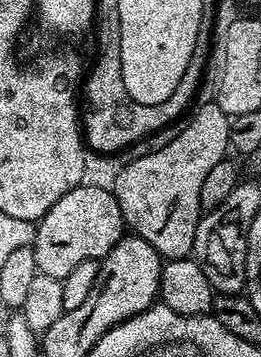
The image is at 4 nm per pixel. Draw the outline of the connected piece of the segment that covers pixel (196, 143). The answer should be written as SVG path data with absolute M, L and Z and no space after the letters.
M205 101L197 104L191 113L192 122L185 129L181 128L177 131L174 139L170 139L170 143L166 143L162 151L142 155L142 159L129 160L121 168L114 188L116 202L124 216L125 226L135 236L146 239L146 243L150 243L150 247L154 247L154 251L164 259L188 257L191 254L194 231L202 216L199 201L202 183L205 182L206 175L214 170L220 161L225 160L227 153L224 152L229 152L230 149L228 142L231 129L230 118L226 111L222 111L220 105L217 105L215 101Z

